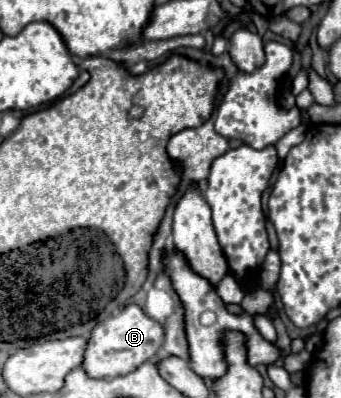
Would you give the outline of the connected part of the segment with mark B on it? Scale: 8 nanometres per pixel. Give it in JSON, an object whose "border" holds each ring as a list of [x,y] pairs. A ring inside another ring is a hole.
{"border":[[[129,303],[117,315],[111,315],[109,319],[105,319],[93,327],[91,337],[87,339],[85,359],[83,359],[81,367],[93,379],[131,373],[133,369],[137,369],[137,365],[141,365],[143,361],[149,361],[157,355],[163,337],[165,337],[163,325],[157,323],[155,319],[147,317],[139,305]]]}

